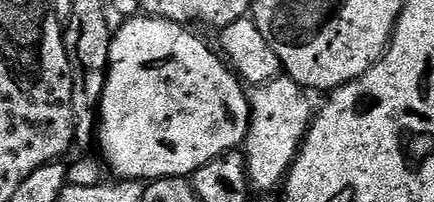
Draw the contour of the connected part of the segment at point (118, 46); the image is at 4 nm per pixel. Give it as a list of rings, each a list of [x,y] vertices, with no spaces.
[[[129,18],[117,31],[113,32],[113,41],[109,51],[109,73],[103,90],[101,107],[99,109],[99,144],[105,151],[108,171],[113,171],[114,177],[122,181],[136,180],[138,182],[152,182],[162,180],[164,176],[192,177],[207,162],[219,158],[224,152],[240,149],[249,133],[249,97],[242,81],[231,71],[230,65],[216,51],[213,52],[197,36],[188,32],[188,27],[174,24],[171,20],[156,18]]]

